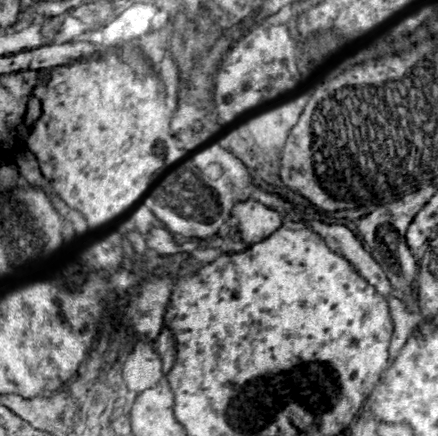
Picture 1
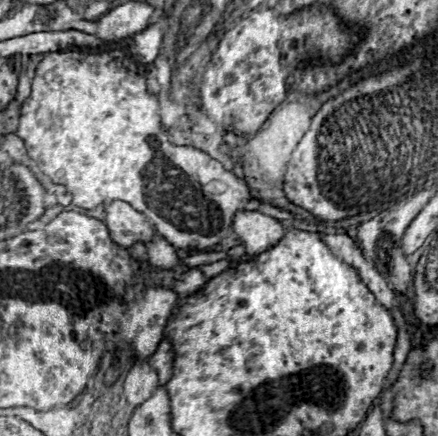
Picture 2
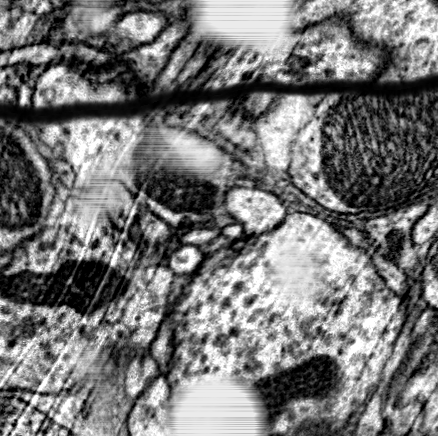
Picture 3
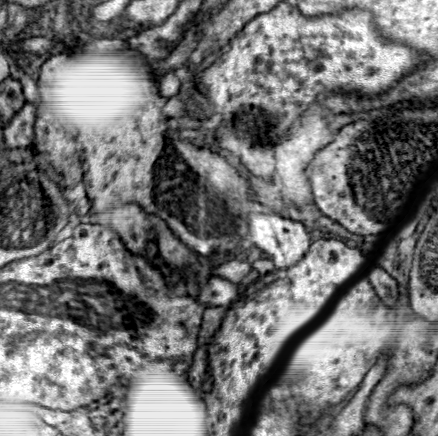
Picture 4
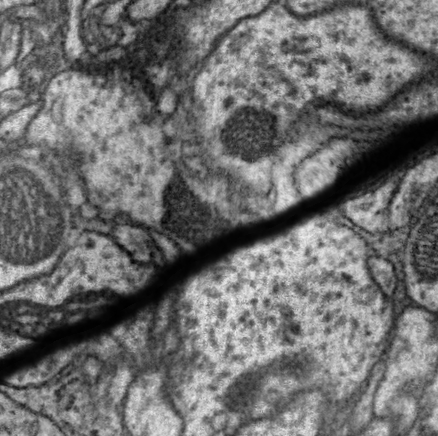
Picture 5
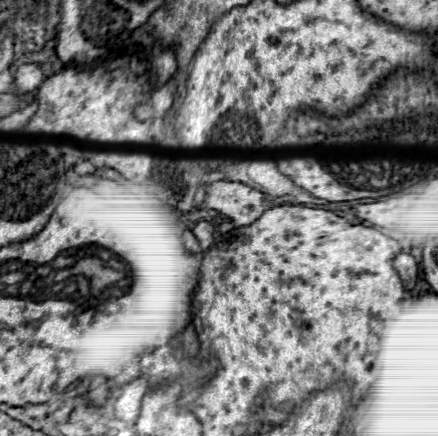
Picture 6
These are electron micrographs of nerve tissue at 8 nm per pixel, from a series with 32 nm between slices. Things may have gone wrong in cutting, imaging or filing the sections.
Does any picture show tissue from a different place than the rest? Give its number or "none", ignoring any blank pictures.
none

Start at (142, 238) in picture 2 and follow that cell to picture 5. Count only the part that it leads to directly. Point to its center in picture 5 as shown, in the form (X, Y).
(135, 239)

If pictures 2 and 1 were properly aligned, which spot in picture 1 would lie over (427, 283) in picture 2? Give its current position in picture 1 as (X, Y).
(431, 274)

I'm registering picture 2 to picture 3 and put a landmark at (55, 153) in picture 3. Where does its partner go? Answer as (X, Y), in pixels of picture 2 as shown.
(56, 179)

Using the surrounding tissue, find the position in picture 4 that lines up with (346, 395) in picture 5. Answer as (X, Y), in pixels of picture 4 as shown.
(333, 399)

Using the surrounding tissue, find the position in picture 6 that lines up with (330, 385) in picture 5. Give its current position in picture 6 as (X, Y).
(344, 387)

